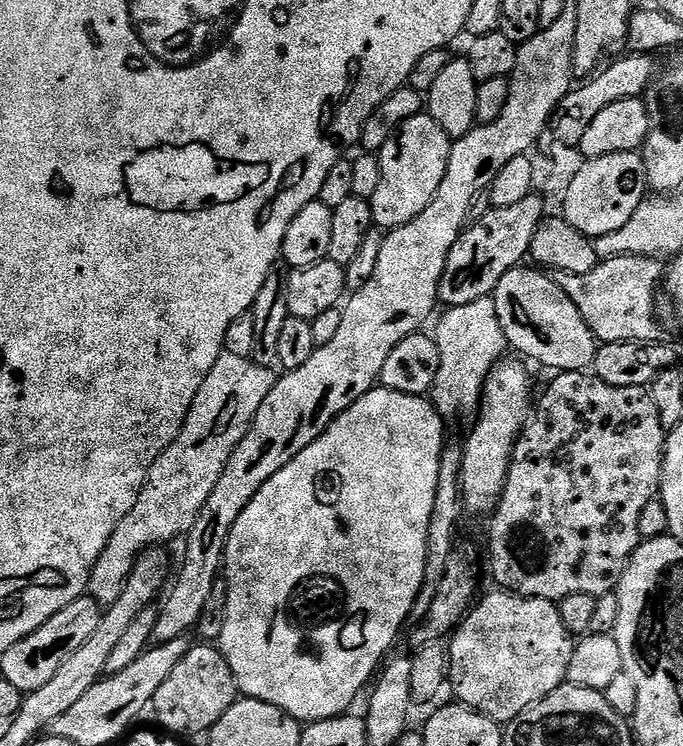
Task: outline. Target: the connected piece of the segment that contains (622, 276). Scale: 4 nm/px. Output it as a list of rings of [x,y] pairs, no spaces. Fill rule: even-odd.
[[[612,256],[609,260],[600,260],[594,270],[590,270],[590,274],[570,274],[569,272],[555,273],[554,279],[561,290],[570,298],[570,302],[574,302],[574,306],[578,306],[578,314],[582,314],[582,318],[586,322],[586,326],[590,326],[590,330],[596,335],[600,344],[613,344],[614,342],[656,342],[661,339],[660,328],[656,325],[656,287],[661,287],[662,277],[665,275],[666,268],[663,263],[655,256]]]

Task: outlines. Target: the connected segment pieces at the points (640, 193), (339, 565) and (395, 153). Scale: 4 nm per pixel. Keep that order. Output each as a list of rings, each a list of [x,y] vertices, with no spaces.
[[[639,151],[619,152],[587,161],[582,170],[574,174],[574,182],[570,182],[570,190],[566,190],[562,216],[570,226],[574,226],[574,230],[595,238],[610,234],[610,230],[622,230],[622,226],[630,222],[630,214],[638,210],[645,198],[643,155]]]
[[[371,388],[366,395],[358,398],[302,454],[289,464],[282,466],[258,494],[238,514],[238,522],[228,535],[224,547],[222,583],[228,588],[226,602],[226,627],[222,629],[218,647],[224,653],[226,662],[236,679],[241,697],[261,700],[270,706],[278,706],[287,716],[301,722],[325,720],[345,715],[356,700],[356,695],[369,687],[386,657],[393,651],[392,643],[400,636],[400,627],[408,623],[408,615],[418,592],[422,590],[423,574],[426,567],[427,534],[430,516],[434,511],[435,491],[438,487],[439,462],[442,458],[446,436],[446,421],[438,414],[431,399],[410,394],[398,394],[389,388]]]
[[[427,114],[406,118],[406,122],[398,126],[390,142],[386,142],[378,153],[382,179],[370,201],[375,227],[391,230],[406,226],[406,222],[414,222],[414,218],[434,202],[434,194],[438,194],[438,186],[442,186],[442,178],[446,178],[446,162],[450,162],[453,143],[453,137],[448,136],[446,130],[442,130],[442,126]]]

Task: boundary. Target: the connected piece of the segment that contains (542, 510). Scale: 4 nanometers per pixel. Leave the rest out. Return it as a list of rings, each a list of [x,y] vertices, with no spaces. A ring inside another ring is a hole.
[[[587,371],[562,372],[553,375],[548,389],[539,393],[538,403],[531,413],[530,419],[524,425],[524,431],[516,439],[516,448],[512,452],[510,470],[506,478],[504,493],[500,504],[490,517],[492,529],[488,532],[488,560],[492,563],[492,576],[497,580],[503,591],[511,592],[517,596],[528,596],[531,600],[551,600],[559,602],[565,600],[570,594],[590,594],[591,596],[604,596],[613,591],[620,583],[624,566],[635,552],[640,543],[638,534],[638,517],[646,507],[646,502],[657,499],[660,490],[660,471],[664,461],[664,441],[666,439],[666,424],[660,417],[660,408],[656,405],[654,397],[648,393],[647,387],[638,386],[610,386],[602,382],[594,374]]]

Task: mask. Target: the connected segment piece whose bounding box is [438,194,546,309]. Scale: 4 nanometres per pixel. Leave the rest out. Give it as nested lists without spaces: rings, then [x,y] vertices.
[[[538,194],[522,198],[522,202],[514,206],[489,207],[488,212],[482,214],[478,222],[467,225],[460,233],[458,242],[454,242],[438,286],[439,303],[445,309],[450,309],[492,296],[498,282],[502,282],[510,269],[519,268],[525,263],[532,250],[534,230],[538,230],[545,218],[544,200]]]

